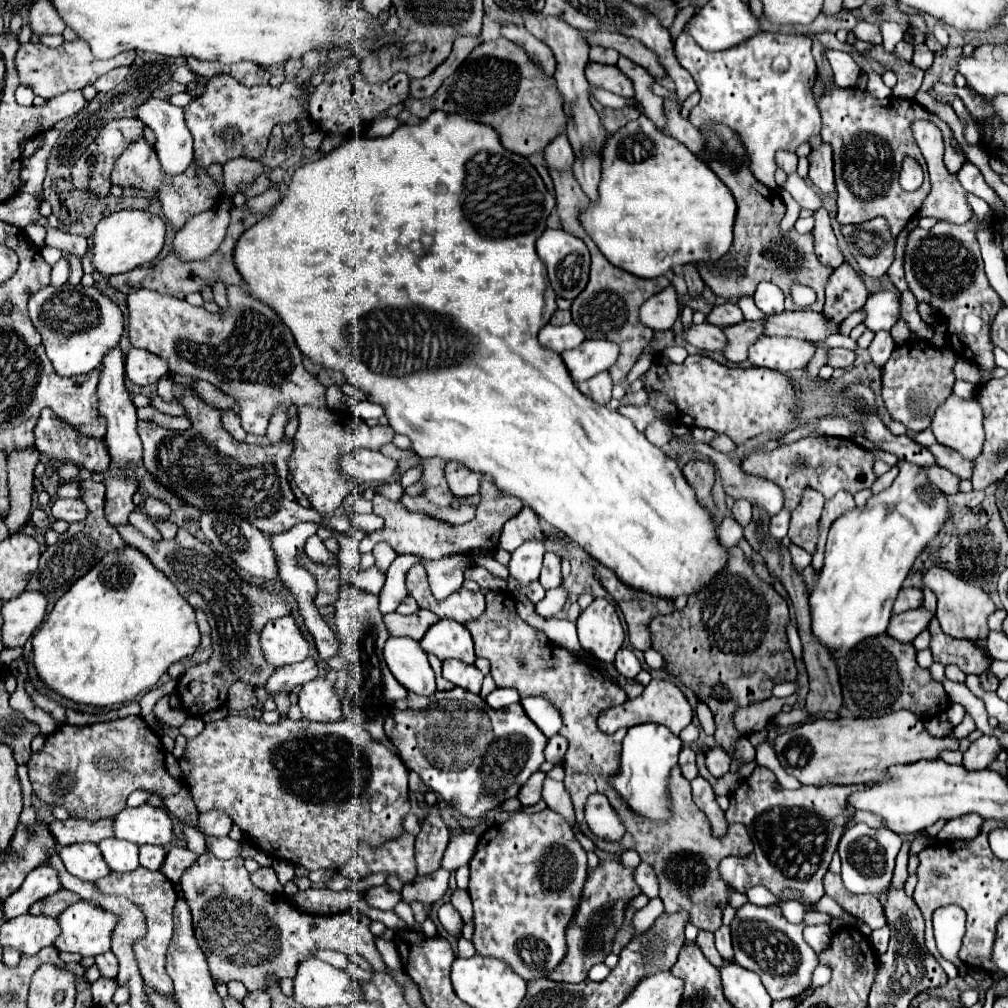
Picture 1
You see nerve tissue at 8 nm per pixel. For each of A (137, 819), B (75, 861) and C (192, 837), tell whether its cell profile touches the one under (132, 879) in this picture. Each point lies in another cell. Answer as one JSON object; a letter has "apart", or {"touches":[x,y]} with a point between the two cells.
{"A":"apart","B":{"touches":[102,877]},"C":"apart"}

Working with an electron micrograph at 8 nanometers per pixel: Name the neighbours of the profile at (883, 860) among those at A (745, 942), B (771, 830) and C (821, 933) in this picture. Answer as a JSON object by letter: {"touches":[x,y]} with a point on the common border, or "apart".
{"A":"apart","B":{"touches":[840,837]},"C":"apart"}

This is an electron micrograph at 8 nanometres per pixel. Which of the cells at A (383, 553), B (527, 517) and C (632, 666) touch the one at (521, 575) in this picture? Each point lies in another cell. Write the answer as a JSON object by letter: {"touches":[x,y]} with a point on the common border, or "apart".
{"A":"apart","B":{"touches":[528,541]},"C":"apart"}

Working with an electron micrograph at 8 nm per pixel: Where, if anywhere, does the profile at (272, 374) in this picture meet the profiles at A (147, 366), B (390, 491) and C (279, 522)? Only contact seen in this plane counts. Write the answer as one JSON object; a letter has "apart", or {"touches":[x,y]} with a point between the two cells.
{"A":{"touches":[155,355]},"B":"apart","C":{"touches":[184,376]}}

